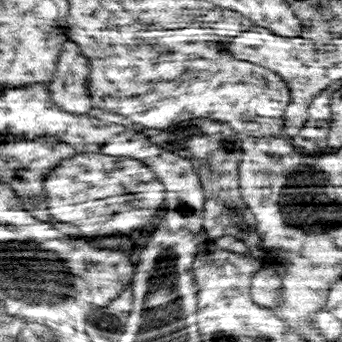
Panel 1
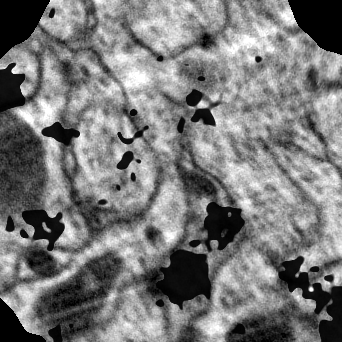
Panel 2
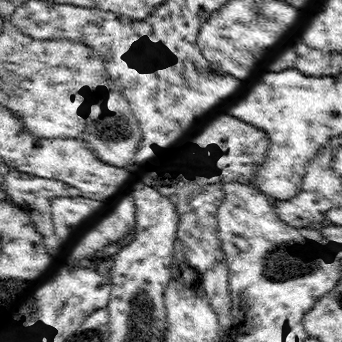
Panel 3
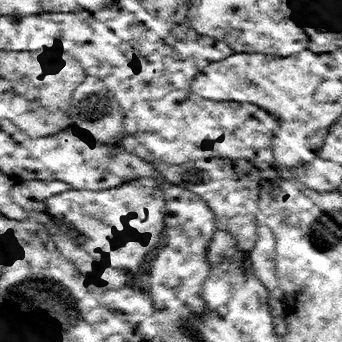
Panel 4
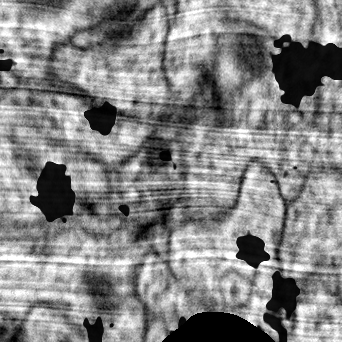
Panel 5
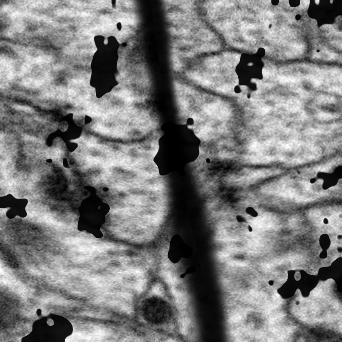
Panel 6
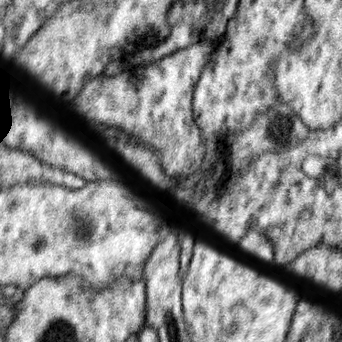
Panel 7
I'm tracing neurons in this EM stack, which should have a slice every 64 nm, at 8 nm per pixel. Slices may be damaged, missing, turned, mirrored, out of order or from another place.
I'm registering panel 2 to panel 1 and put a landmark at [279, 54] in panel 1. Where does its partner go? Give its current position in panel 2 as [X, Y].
[337, 196]

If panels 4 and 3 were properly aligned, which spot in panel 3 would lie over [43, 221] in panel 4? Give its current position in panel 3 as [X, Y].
[42, 219]

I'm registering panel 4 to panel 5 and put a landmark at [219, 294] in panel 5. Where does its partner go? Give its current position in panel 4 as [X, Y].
[337, 107]

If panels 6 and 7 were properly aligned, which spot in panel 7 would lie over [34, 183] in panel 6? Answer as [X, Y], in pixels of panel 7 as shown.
[153, 19]

